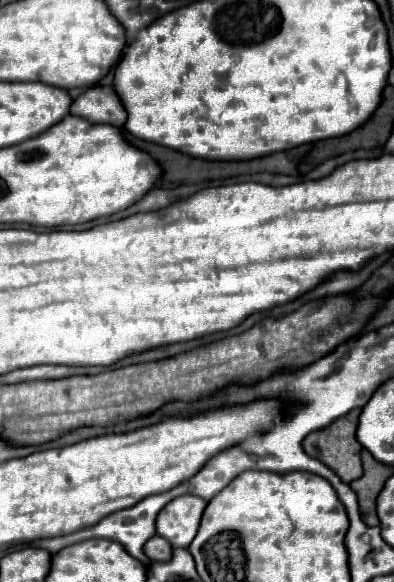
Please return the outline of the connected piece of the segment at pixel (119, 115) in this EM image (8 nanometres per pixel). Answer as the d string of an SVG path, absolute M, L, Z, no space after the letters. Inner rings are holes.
M90 87L72 103L70 113L88 119L90 123L114 127L122 127L126 123L126 111L112 87Z

